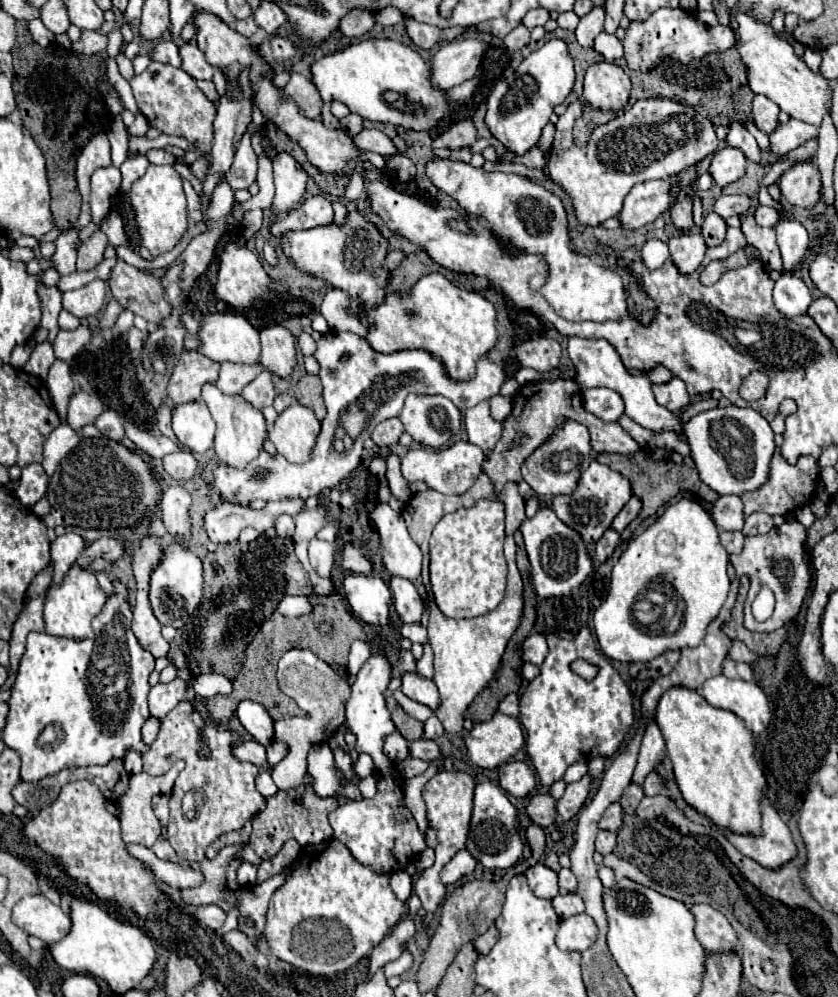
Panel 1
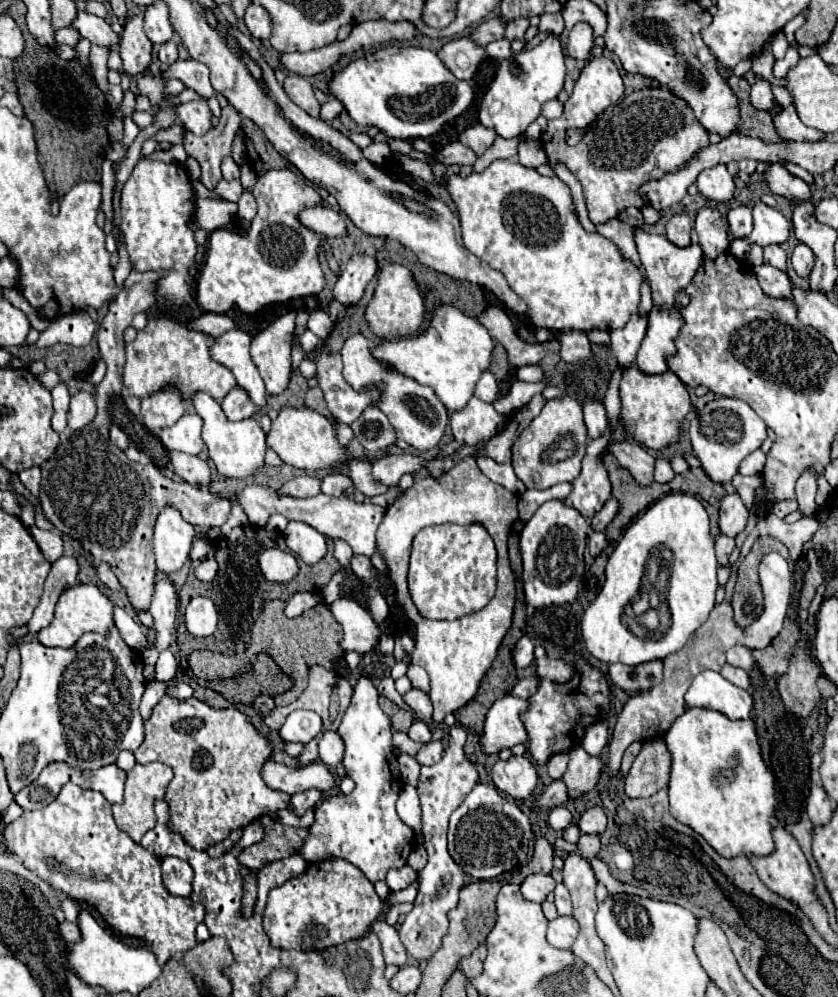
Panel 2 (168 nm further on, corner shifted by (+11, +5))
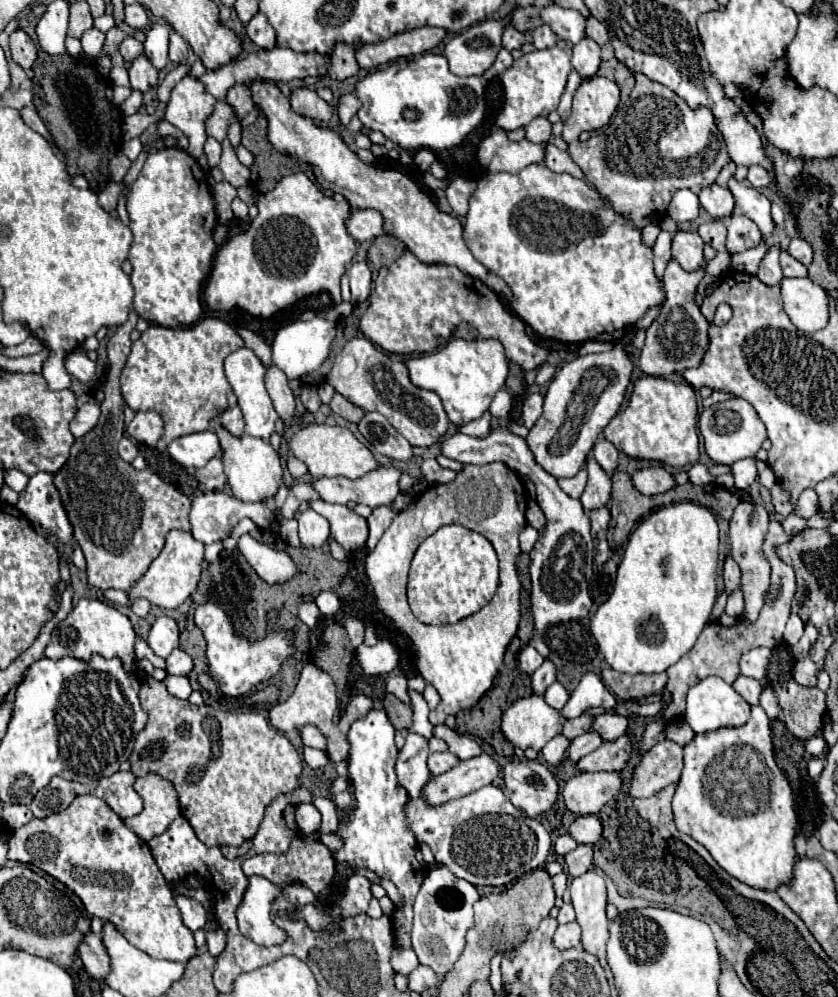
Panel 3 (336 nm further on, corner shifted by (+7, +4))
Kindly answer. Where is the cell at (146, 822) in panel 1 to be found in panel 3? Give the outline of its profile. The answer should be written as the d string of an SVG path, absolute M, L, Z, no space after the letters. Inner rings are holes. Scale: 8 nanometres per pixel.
M150 772L142 778L136 778L134 790L142 796L144 808L132 818L124 818L124 824L136 832L144 842L162 834L174 818L180 816L178 794L172 782Z

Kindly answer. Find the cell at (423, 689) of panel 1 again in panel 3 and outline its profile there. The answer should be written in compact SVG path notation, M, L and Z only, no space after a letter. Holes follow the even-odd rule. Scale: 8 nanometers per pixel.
M438 724L434 726L434 736L444 740L448 744L448 750L452 754L456 754L460 760L464 758L472 758L472 756L478 756L480 754L480 746L476 740L472 740L470 736L462 736L462 734L456 734L452 728L448 728L446 724Z

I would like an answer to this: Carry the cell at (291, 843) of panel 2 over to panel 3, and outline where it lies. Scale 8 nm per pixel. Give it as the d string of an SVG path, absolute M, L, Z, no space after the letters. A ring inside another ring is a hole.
M302 834L296 836L290 844L290 848L286 852L280 854L256 854L244 860L242 870L246 876L252 874L260 874L264 878L268 878L270 882L278 884L278 886L286 886L288 882L304 882L318 898L326 896L326 890L332 882L334 876L334 866L332 866L332 856L328 854L328 848L324 844L320 844L318 840L310 840L304 838Z

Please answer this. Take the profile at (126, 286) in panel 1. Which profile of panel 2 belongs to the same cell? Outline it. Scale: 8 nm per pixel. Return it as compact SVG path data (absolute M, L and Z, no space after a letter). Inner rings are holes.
M204 313L202 317L190 321L188 327L212 337L220 337L220 333L226 333L228 329L238 329L228 315L218 315L218 313Z

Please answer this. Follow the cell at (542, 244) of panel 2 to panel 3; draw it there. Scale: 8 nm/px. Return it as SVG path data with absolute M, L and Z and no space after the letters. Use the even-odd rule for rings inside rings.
M532 164L520 170L518 174L508 174L508 172L490 172L482 180L478 180L476 192L470 196L470 208L466 214L466 224L464 224L464 242L470 248L472 256L484 264L488 270L492 270L496 276L500 276L512 290L514 300L512 308L514 312L532 326L534 332L538 332L544 338L554 338L562 342L584 342L584 340L604 340L604 342L616 342L628 334L628 330L646 314L646 310L658 302L664 300L664 290L662 282L658 282L652 266L652 248L644 246L640 242L640 230L628 222L628 218L620 218L612 208L606 206L606 202L600 198L600 194L588 186L586 182L572 178L570 174L556 174L546 166Z

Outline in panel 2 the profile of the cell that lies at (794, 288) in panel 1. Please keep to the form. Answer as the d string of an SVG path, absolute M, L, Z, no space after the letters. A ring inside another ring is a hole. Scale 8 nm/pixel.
M760 265L760 267L754 267L754 273L762 291L768 297L790 297L792 283L784 271L772 265Z

